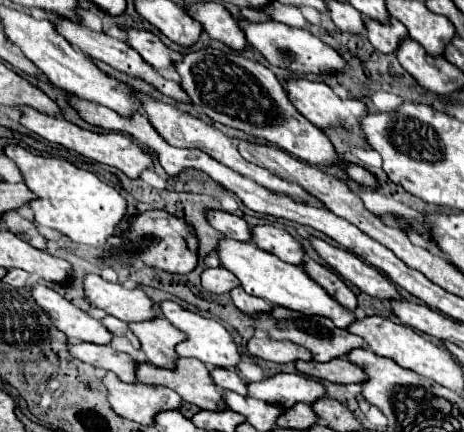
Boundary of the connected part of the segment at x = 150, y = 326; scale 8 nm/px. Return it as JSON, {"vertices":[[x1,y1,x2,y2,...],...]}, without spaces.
{"vertices":[[157,317,155,321,131,323,131,331,139,337,141,349,147,355,147,361,161,369,175,369,179,359,175,345,185,341,185,333,173,327,165,317]]}

